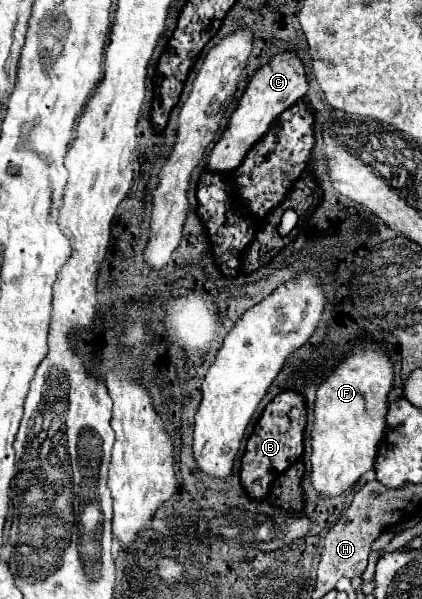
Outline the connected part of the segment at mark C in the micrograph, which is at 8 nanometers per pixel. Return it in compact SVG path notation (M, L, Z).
M290 51L280 53L274 59L270 59L266 65L262 65L250 79L248 87L244 89L242 97L238 99L236 109L228 117L228 125L224 127L222 137L214 143L214 147L208 155L208 161L206 161L206 169L214 171L214 173L234 171L244 161L244 157L252 149L252 145L262 139L262 135L268 131L270 123L282 111L286 111L290 105L294 105L298 99L302 99L306 95L306 91L308 91L308 85L306 85L304 65L296 53L290 53Z

